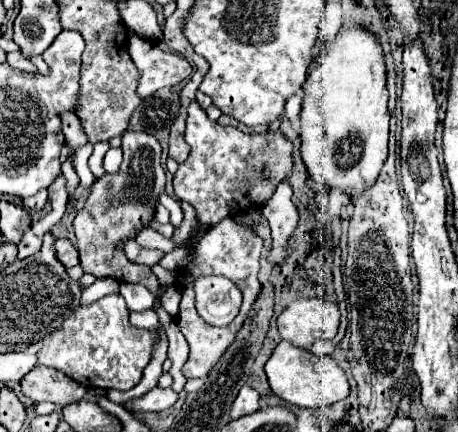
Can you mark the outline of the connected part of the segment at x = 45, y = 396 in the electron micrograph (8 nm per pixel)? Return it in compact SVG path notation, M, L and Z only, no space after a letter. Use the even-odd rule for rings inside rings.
M34 367L22 377L20 387L22 395L32 399L34 403L50 401L60 407L72 401L80 401L88 391L84 385L68 379L61 371L48 367L44 367L44 371L40 367Z

